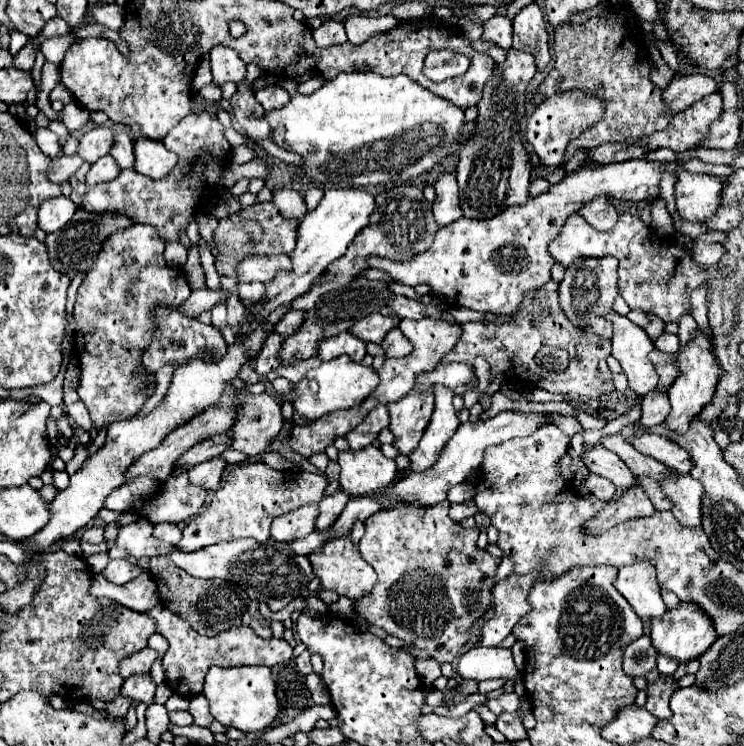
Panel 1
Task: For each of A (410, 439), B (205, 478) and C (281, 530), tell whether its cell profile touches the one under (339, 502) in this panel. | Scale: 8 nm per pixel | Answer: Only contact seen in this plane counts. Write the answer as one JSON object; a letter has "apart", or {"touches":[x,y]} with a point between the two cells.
{"A":"apart","B":"apart","C":{"touches":[317,516]}}

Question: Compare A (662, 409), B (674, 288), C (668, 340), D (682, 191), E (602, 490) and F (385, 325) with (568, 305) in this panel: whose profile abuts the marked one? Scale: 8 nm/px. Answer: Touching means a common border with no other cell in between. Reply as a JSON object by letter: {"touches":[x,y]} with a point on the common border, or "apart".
{"A":"apart","B":{"touches":[602,256]},"C":"apart","D":"apart","E":"apart","F":"apart"}

